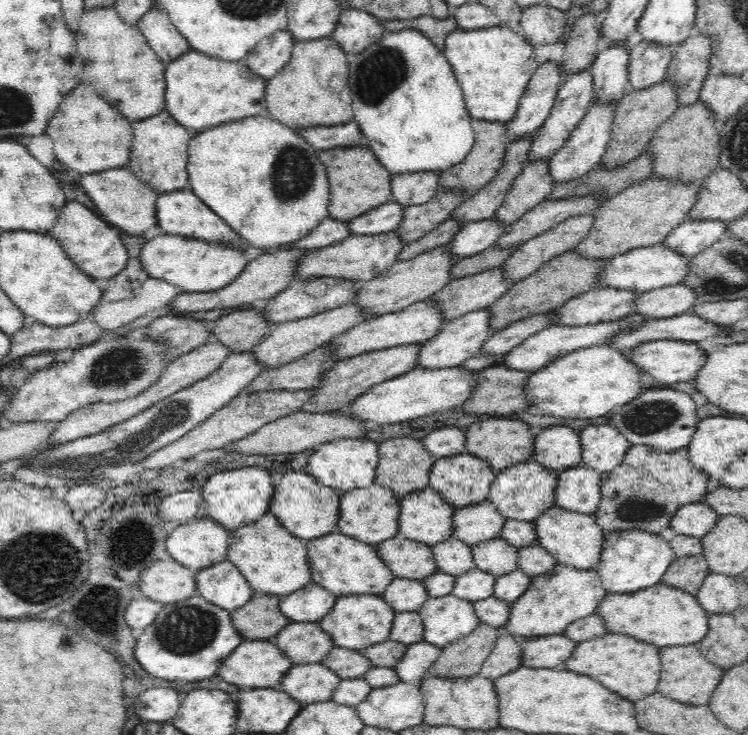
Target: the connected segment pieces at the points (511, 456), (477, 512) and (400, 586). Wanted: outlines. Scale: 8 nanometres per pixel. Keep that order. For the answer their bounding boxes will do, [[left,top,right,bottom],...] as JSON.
[[465,416,535,472],[453,499,504,546],[380,576,430,613]]

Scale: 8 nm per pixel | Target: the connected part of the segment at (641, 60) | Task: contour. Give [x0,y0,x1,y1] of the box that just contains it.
[628,40,674,90]

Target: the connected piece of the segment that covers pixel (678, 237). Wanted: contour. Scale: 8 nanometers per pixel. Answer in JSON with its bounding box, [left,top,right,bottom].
[664,220,728,264]

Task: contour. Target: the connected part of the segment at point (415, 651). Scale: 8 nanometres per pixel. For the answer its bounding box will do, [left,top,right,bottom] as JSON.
[393,641,441,683]

